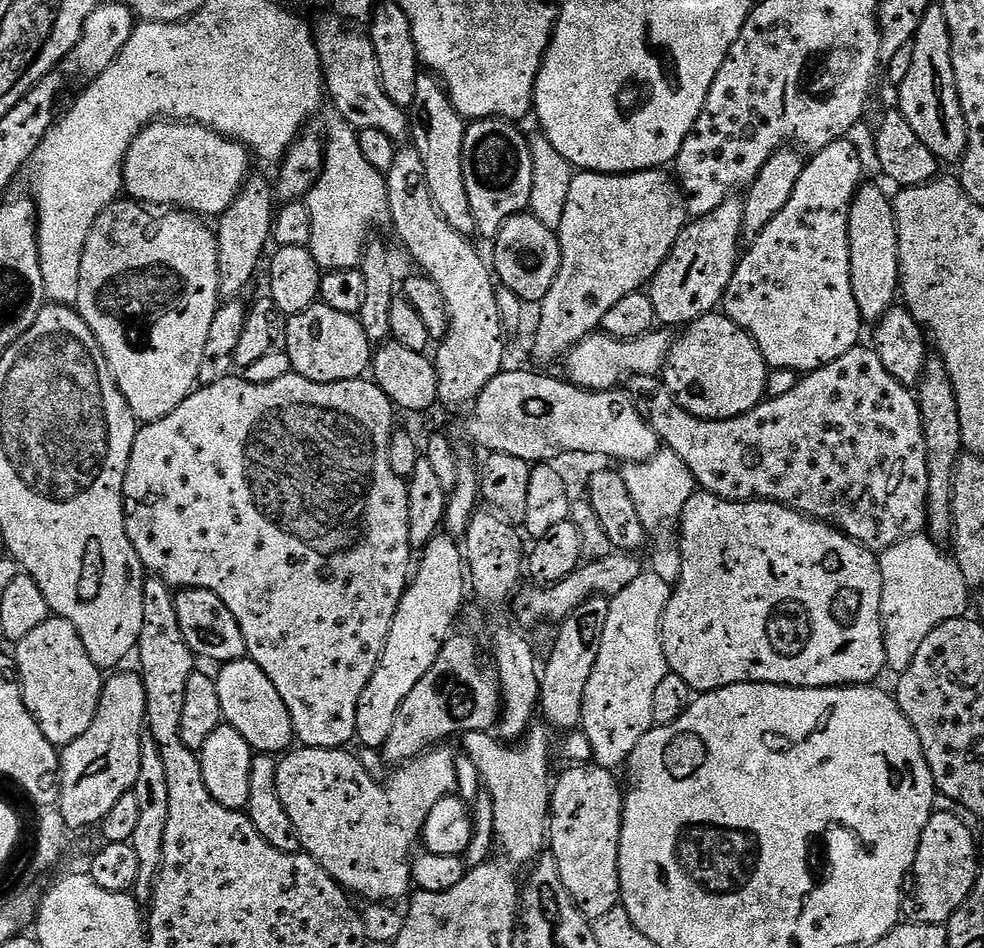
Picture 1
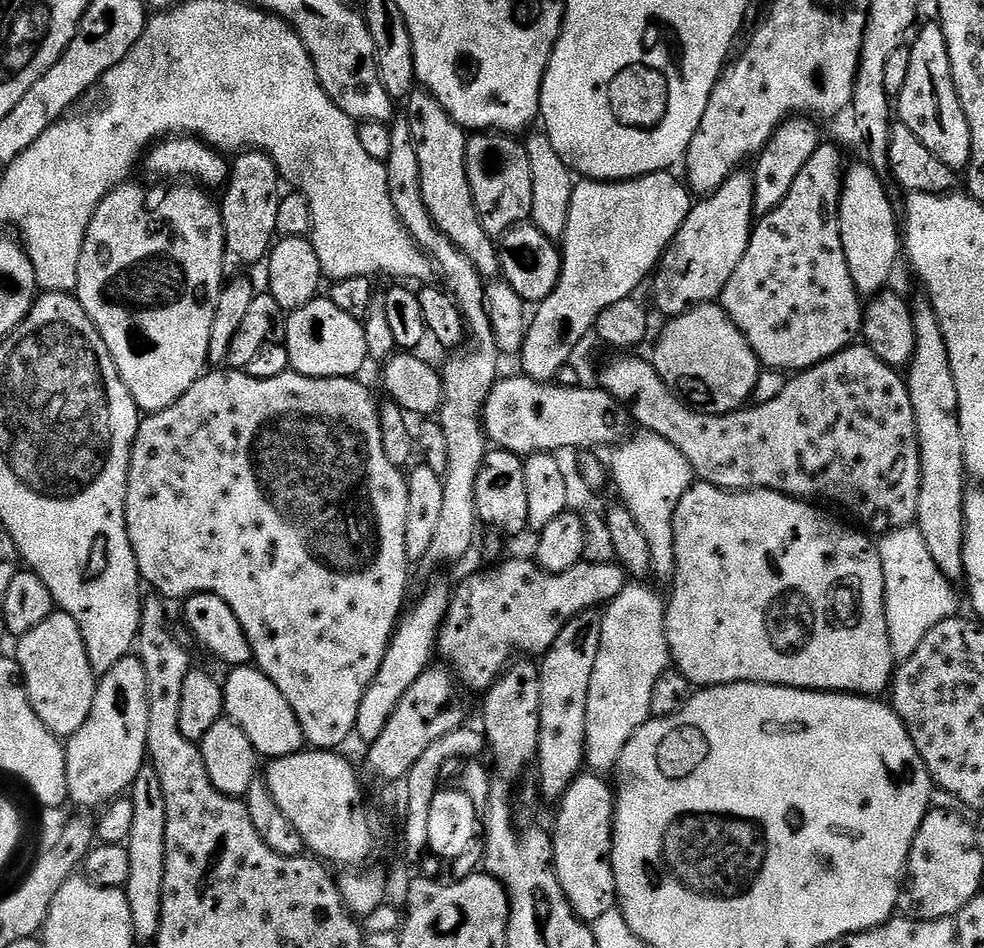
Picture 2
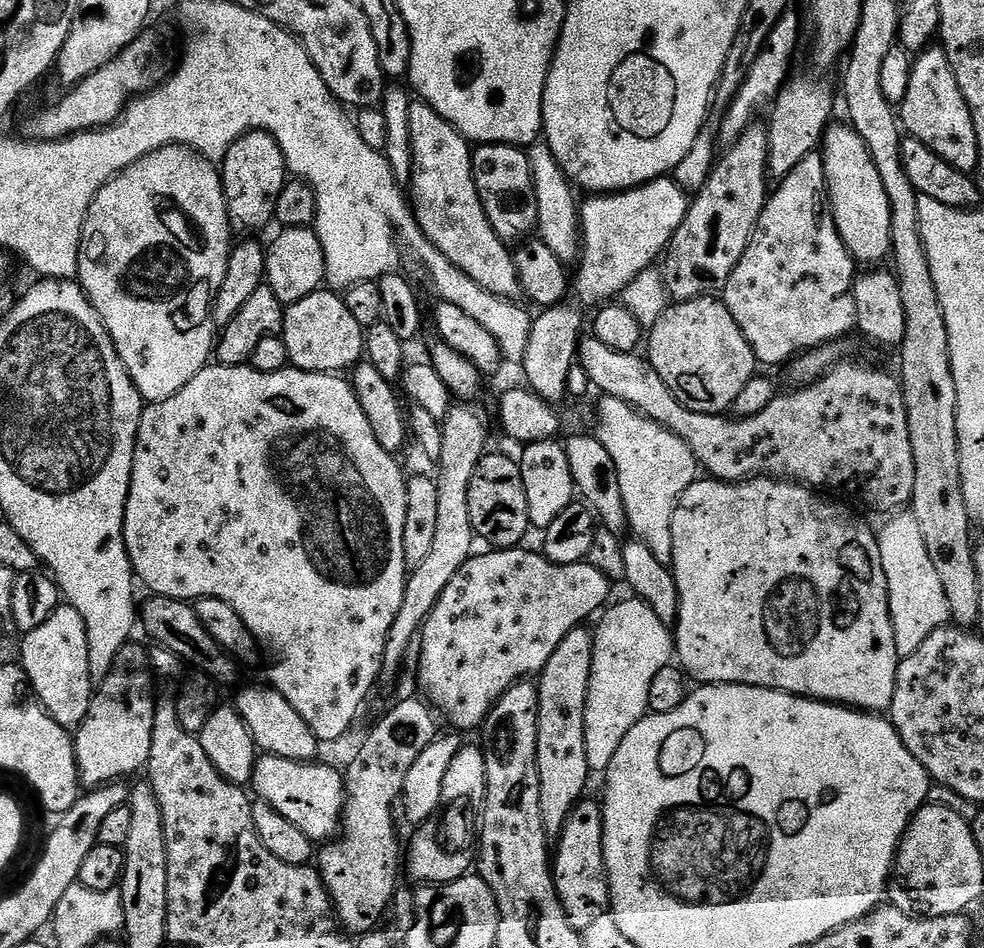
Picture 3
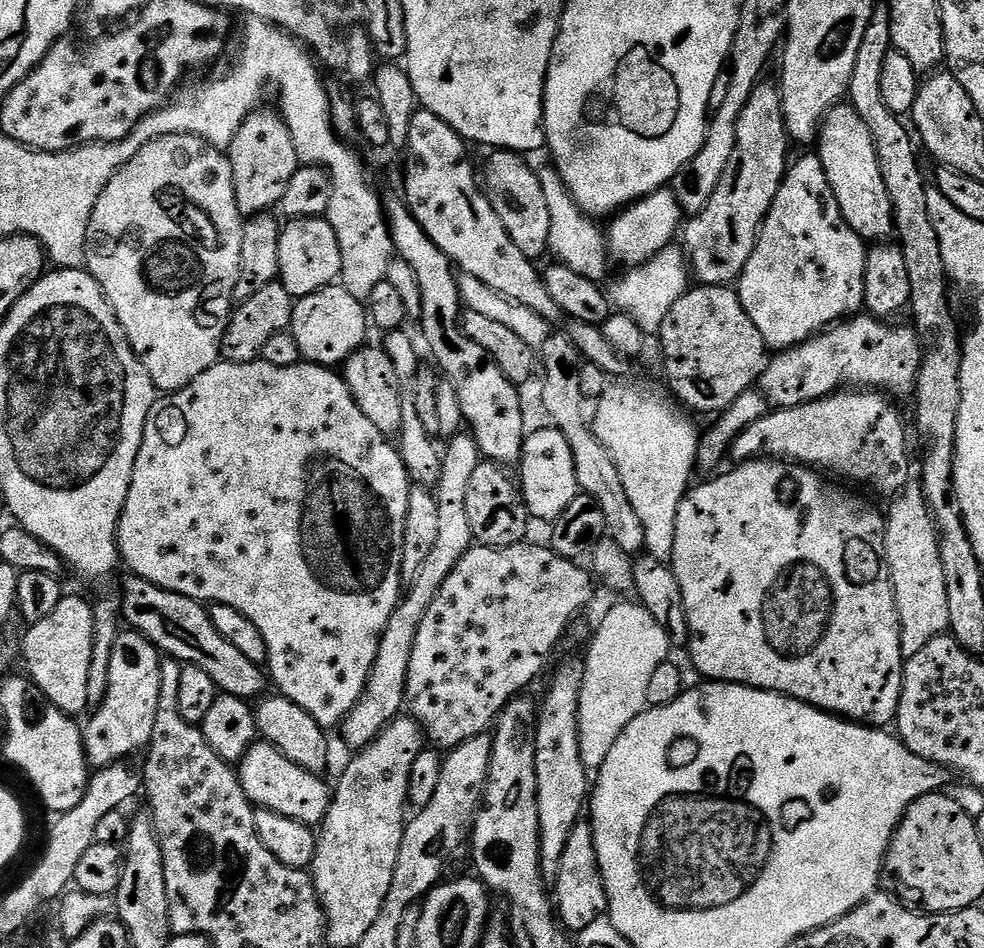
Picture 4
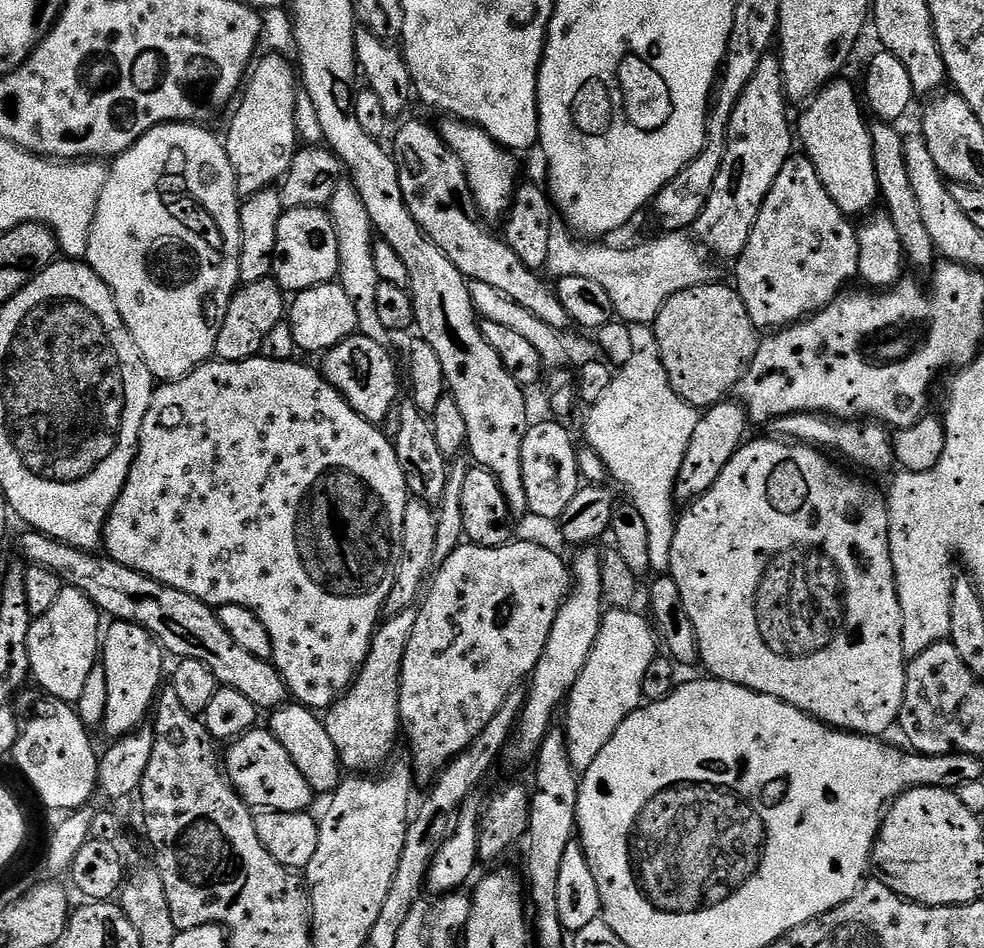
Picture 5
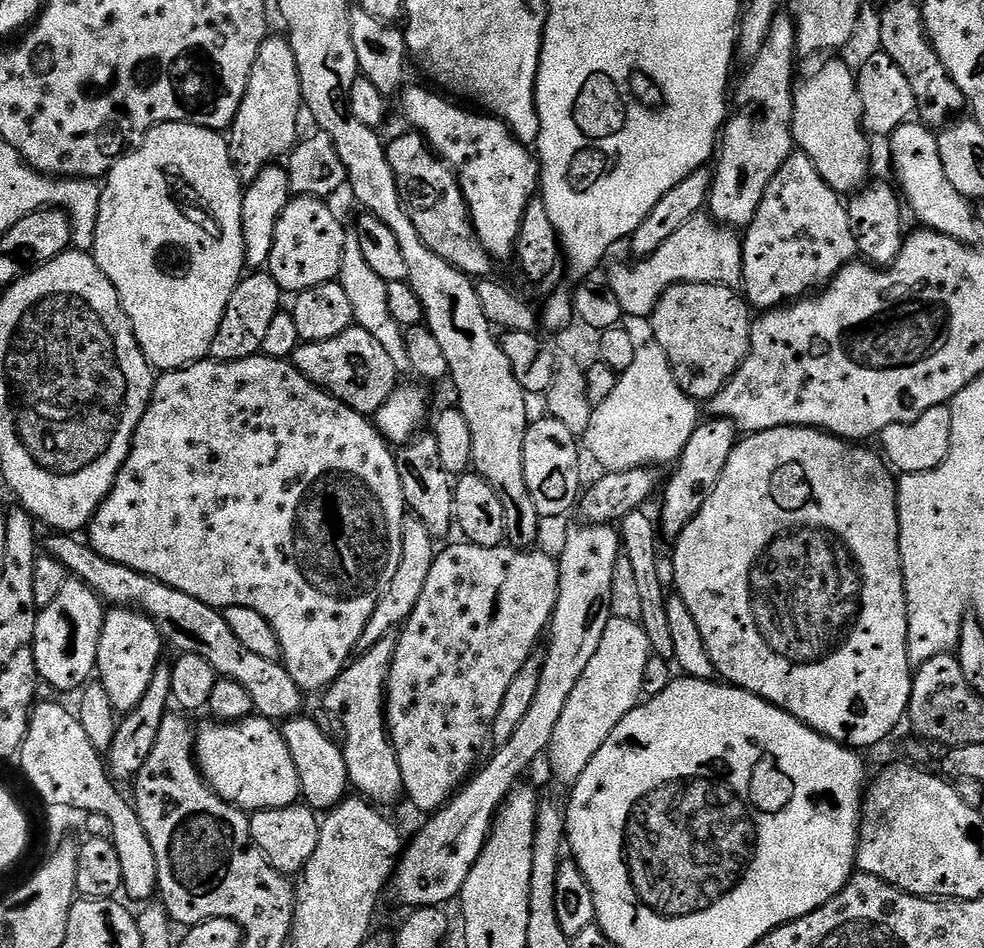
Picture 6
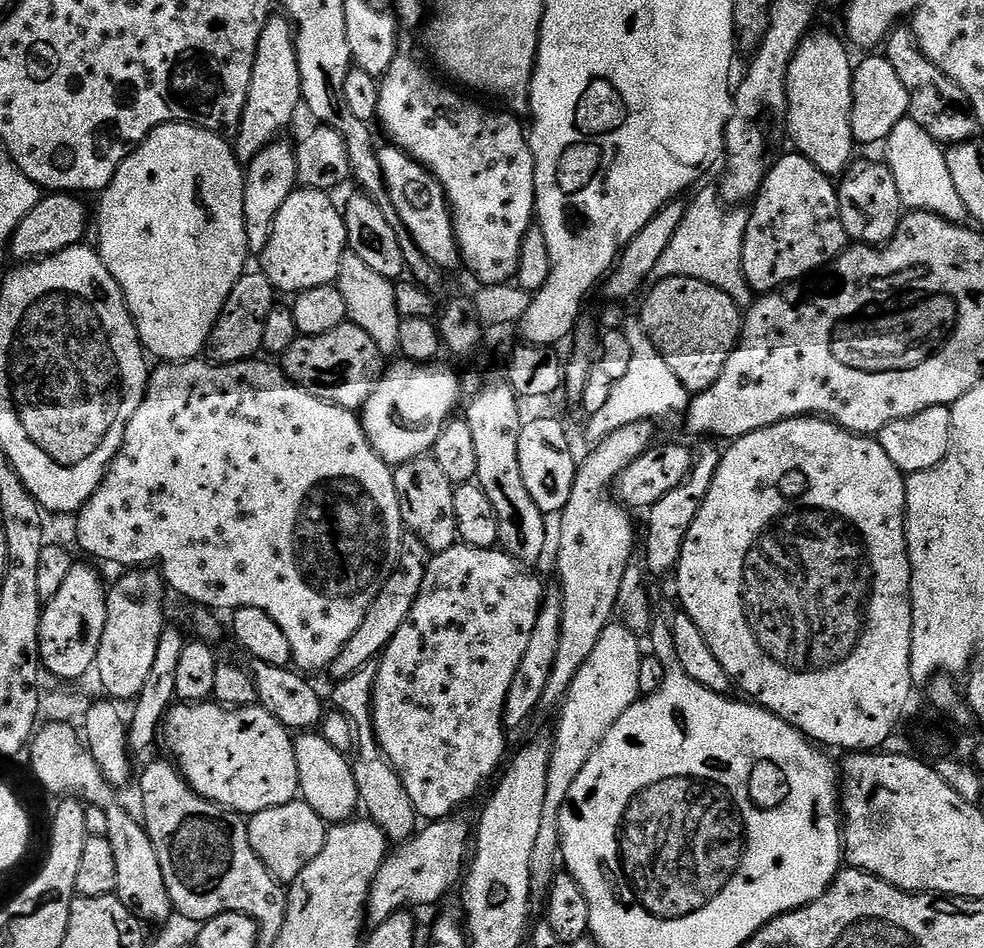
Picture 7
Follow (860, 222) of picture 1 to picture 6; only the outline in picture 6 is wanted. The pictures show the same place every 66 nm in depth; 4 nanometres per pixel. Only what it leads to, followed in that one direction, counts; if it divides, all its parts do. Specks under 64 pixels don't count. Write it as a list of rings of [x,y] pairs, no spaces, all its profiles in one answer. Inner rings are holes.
[[[832,58],[813,76],[795,85],[792,97],[792,138],[795,147],[814,162],[814,170],[835,192],[855,194],[864,187],[868,176],[869,133],[864,130],[864,103],[855,71],[842,61]],[[829,63],[829,64],[828,64]],[[801,83],[801,84],[800,84]],[[868,176],[868,177],[867,177]],[[848,192],[848,193],[847,193]]]

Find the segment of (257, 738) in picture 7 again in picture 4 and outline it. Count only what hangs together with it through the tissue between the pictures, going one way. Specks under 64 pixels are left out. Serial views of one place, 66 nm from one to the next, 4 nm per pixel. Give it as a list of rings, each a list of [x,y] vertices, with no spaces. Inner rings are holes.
[[[257,742],[252,749],[238,762],[240,785],[256,808],[269,808],[278,814],[286,814],[286,818],[297,820],[309,826],[319,826],[328,813],[328,805],[332,803],[332,792],[320,781],[321,777],[308,772],[302,766],[290,762],[270,743]]]

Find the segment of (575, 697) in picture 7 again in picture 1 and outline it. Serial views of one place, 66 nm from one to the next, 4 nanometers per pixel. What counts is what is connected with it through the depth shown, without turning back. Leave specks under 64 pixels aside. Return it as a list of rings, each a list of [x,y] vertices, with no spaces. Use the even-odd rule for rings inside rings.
[[[641,570],[638,578],[626,586],[608,601],[606,628],[602,630],[602,638],[598,646],[598,658],[594,662],[594,670],[586,682],[586,692],[582,702],[580,728],[584,737],[590,742],[592,760],[598,767],[616,770],[616,767],[627,765],[628,756],[648,731],[653,728],[650,718],[652,695],[658,682],[669,673],[666,654],[662,650],[662,614],[672,597],[673,585],[662,582],[658,574],[650,570]]]

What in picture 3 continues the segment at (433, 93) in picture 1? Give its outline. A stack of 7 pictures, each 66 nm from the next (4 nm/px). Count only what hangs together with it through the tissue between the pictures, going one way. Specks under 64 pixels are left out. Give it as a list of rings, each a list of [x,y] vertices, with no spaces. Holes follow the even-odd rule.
[[[414,102],[410,106],[410,142],[412,143],[410,208],[415,213],[422,234],[478,286],[503,298],[516,298],[518,294],[520,296],[522,289],[513,249],[500,239],[482,206],[482,198],[476,189],[476,179],[472,169],[473,145],[454,125],[446,122],[442,114],[438,114],[429,104],[423,102]]]

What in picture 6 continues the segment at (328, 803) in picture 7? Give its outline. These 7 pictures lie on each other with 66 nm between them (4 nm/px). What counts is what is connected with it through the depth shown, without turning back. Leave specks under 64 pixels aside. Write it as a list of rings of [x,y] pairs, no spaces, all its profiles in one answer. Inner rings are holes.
[[[293,718],[283,725],[284,741],[294,758],[294,766],[300,779],[300,794],[303,803],[313,810],[331,809],[349,795],[350,785],[343,747],[336,744],[315,724],[305,718]]]

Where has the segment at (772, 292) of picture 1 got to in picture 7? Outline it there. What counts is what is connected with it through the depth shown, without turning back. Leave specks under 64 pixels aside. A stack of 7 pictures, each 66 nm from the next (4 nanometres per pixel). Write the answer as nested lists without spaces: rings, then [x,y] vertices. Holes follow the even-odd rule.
[[[781,155],[773,163],[764,184],[760,187],[760,193],[756,195],[748,212],[742,262],[746,282],[756,294],[777,291],[786,284],[795,284],[819,273],[816,272],[819,268],[827,269],[850,244],[846,230],[842,226],[840,194],[833,177],[818,170],[818,166],[814,166],[814,162],[810,162],[804,156],[791,155]]]

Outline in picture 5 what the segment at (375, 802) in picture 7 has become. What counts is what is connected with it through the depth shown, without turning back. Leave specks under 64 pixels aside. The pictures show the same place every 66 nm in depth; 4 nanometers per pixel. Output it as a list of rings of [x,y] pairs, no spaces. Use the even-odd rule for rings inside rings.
[[[413,606],[402,610],[402,614],[394,614],[393,616],[387,617],[377,627],[375,634],[372,635],[370,650],[366,654],[366,662],[361,666],[360,672],[356,675],[356,679],[345,690],[343,696],[339,696],[332,703],[332,707],[323,713],[322,719],[326,726],[326,734],[330,734],[330,742],[334,742],[334,750],[338,750],[338,758],[340,759],[341,765],[345,769],[352,768],[348,770],[351,770],[353,773],[375,773],[393,755],[391,752],[392,747],[396,744],[396,736],[398,740],[402,732],[400,726],[402,658],[406,658],[406,646],[410,646],[410,634],[414,634],[414,625],[418,622],[419,613],[419,607]]]

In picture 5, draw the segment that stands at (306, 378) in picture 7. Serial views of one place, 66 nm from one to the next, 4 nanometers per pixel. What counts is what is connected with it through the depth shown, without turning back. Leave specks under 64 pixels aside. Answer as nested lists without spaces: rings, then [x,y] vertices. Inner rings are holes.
[[[359,334],[343,340],[338,346],[323,353],[321,364],[318,364],[319,371],[346,398],[356,413],[366,418],[371,424],[383,425],[383,420],[388,415],[393,415],[397,407],[396,400],[396,364],[392,361],[389,349],[383,344],[374,342],[374,338],[366,338]]]

